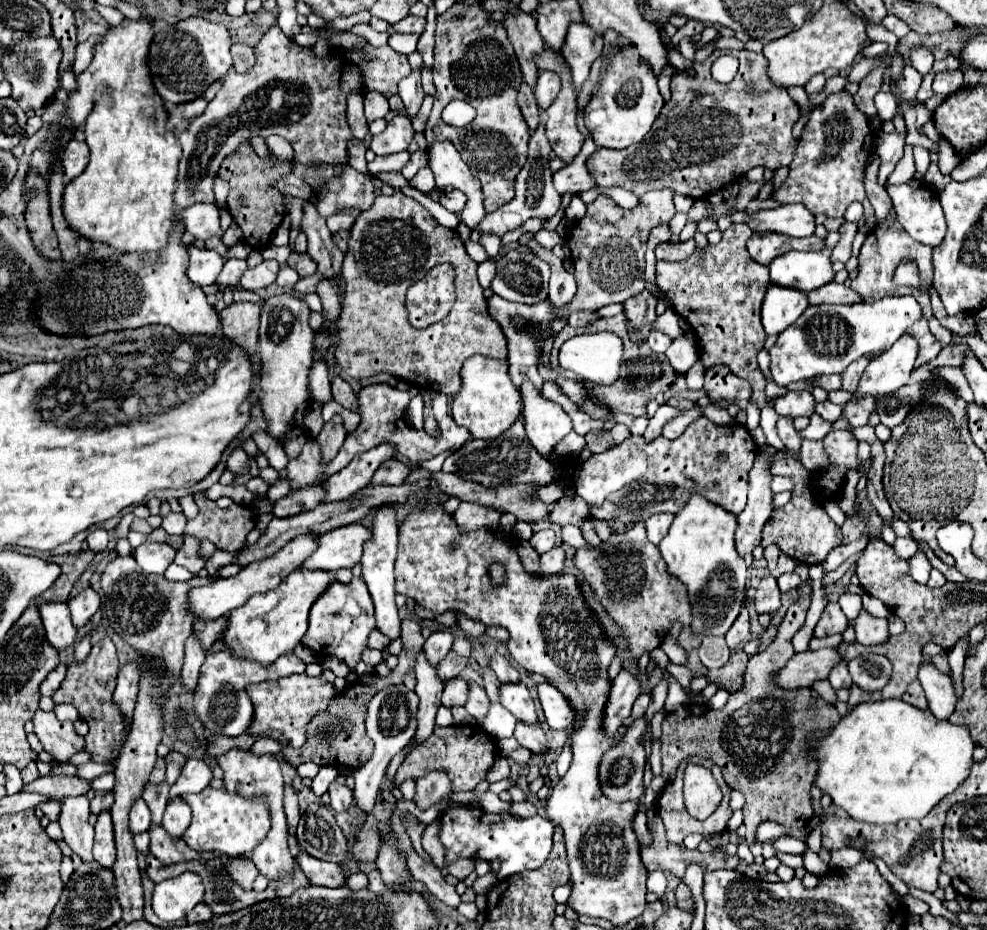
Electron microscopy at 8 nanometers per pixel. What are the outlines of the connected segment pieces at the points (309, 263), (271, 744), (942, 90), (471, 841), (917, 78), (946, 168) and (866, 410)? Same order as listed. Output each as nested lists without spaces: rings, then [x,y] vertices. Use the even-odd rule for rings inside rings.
[[[292,251],[290,257],[286,259],[286,265],[290,265],[294,271],[298,271],[300,277],[308,277],[308,275],[316,273],[316,263],[312,261],[312,257],[308,253]]]
[[[262,737],[254,743],[252,751],[260,751],[260,753],[280,753],[280,741],[278,739],[272,739],[272,737]]]
[[[960,69],[956,71],[942,71],[934,77],[934,93],[945,97],[960,91],[964,87],[964,75]]]
[[[452,803],[450,807],[446,807],[440,813],[440,843],[444,845],[444,859],[448,863],[454,863],[458,859],[484,859],[484,861],[500,861],[500,871],[498,871],[498,879],[508,879],[516,873],[528,871],[528,869],[536,869],[540,867],[546,859],[548,853],[552,849],[552,833],[554,833],[554,825],[544,819],[542,815],[534,815],[534,817],[516,817],[512,813],[488,813],[480,807],[470,807],[470,805],[458,805]]]
[[[906,61],[900,77],[898,77],[898,79],[894,81],[894,85],[892,85],[892,93],[894,93],[896,97],[900,97],[904,103],[916,107],[916,105],[918,105],[916,91],[920,89],[920,81],[922,81],[922,75]]]
[[[940,139],[940,153],[938,153],[938,157],[940,157],[940,159],[938,159],[938,167],[940,167],[940,171],[942,171],[944,175],[950,175],[952,169],[960,163],[956,151],[952,149],[952,145],[946,143],[946,139]]]
[[[864,395],[858,403],[846,403],[844,405],[844,417],[852,427],[860,427],[868,423],[870,413],[874,411],[874,399],[870,395]]]

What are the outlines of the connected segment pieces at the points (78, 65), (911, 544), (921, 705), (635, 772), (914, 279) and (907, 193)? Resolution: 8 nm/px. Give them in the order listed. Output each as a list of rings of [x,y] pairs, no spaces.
[[[92,35],[88,41],[84,43],[78,43],[76,47],[76,61],[74,61],[74,75],[80,75],[84,73],[84,69],[90,65],[90,59],[92,59],[92,49],[94,49],[94,43],[100,41],[100,35]]]
[[[896,539],[894,543],[894,551],[896,555],[900,555],[900,559],[908,559],[910,555],[914,555],[918,549],[916,541],[914,539]]]
[[[914,679],[914,681],[908,685],[906,693],[902,695],[902,701],[910,703],[910,705],[914,705],[914,707],[918,707],[918,709],[926,709],[926,707],[928,707],[928,703],[926,703],[926,695],[924,695],[924,691],[922,691],[918,679]]]
[[[644,717],[636,719],[622,735],[622,739],[610,747],[604,753],[604,759],[600,761],[600,785],[602,785],[602,793],[610,799],[610,801],[632,801],[632,799],[640,799],[644,785],[642,785],[642,773],[644,773],[644,745],[642,745],[642,735],[646,731],[646,721]]]
[[[904,261],[898,269],[896,269],[896,275],[894,275],[894,283],[898,285],[918,285],[918,269],[916,269],[916,263],[908,263]]]
[[[922,181],[888,187],[888,195],[898,213],[898,223],[920,243],[936,247],[946,233],[946,221],[938,195]]]

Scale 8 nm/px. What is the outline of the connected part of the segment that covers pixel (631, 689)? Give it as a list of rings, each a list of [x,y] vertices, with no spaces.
[[[620,671],[618,677],[612,681],[608,703],[604,705],[602,727],[608,737],[614,737],[616,731],[620,729],[622,721],[626,717],[630,717],[632,705],[638,695],[640,695],[638,679],[634,675],[630,675],[628,671]]]

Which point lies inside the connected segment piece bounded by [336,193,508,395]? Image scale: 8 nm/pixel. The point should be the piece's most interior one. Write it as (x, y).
(392, 246)

